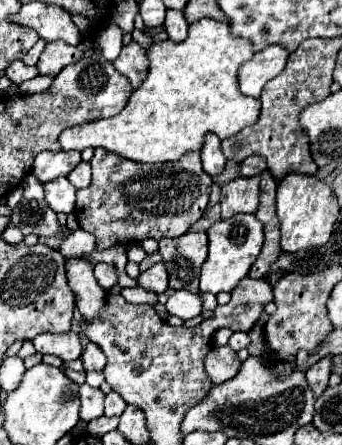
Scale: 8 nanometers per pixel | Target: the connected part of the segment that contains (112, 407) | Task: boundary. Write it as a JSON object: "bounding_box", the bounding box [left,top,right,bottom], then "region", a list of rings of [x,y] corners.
{"bounding_box":[104,391,126,417],"region":[[[110,391],[108,395],[106,395],[106,401],[104,401],[104,405],[106,405],[106,411],[104,411],[104,415],[116,415],[116,417],[120,417],[122,415],[122,411],[126,409],[126,401],[122,399],[122,395],[118,395],[116,391]]]}

